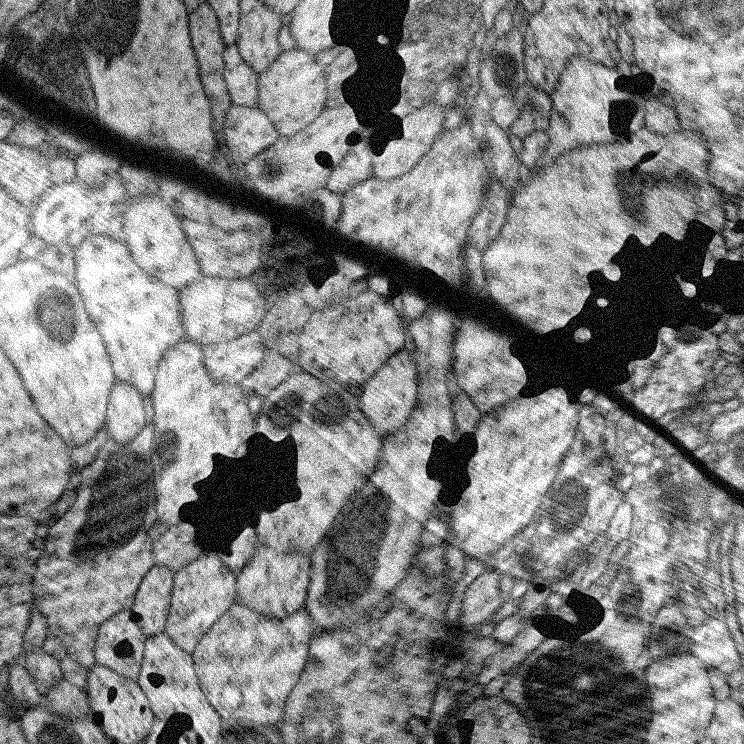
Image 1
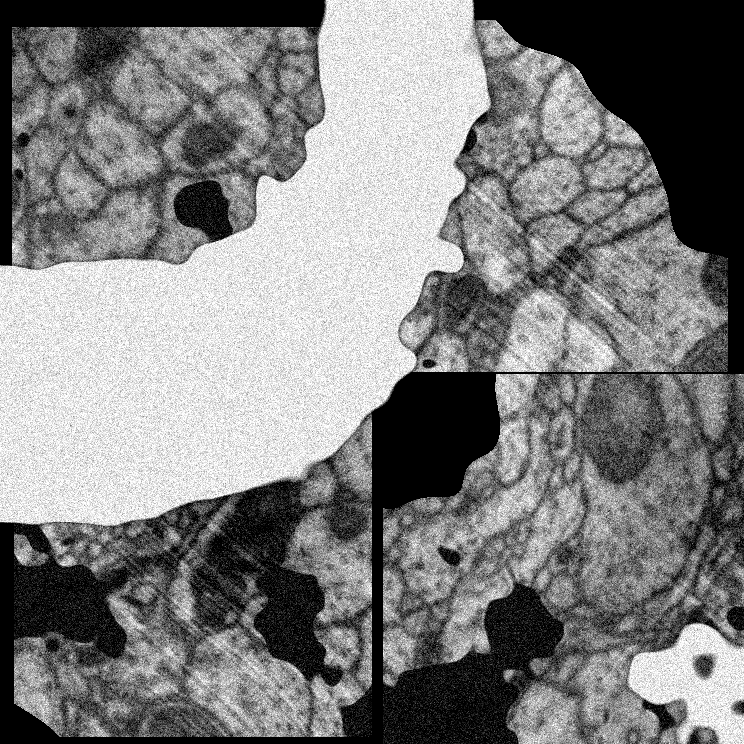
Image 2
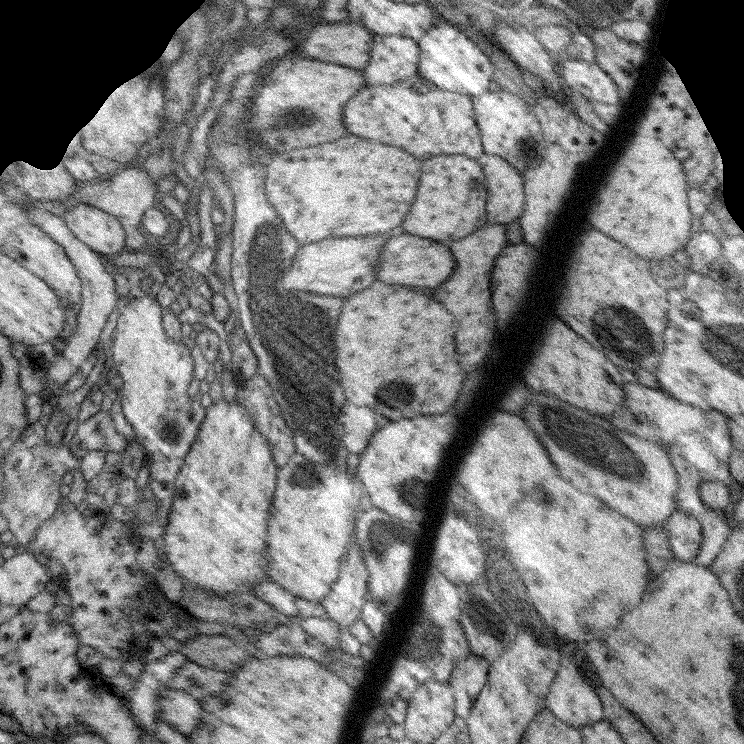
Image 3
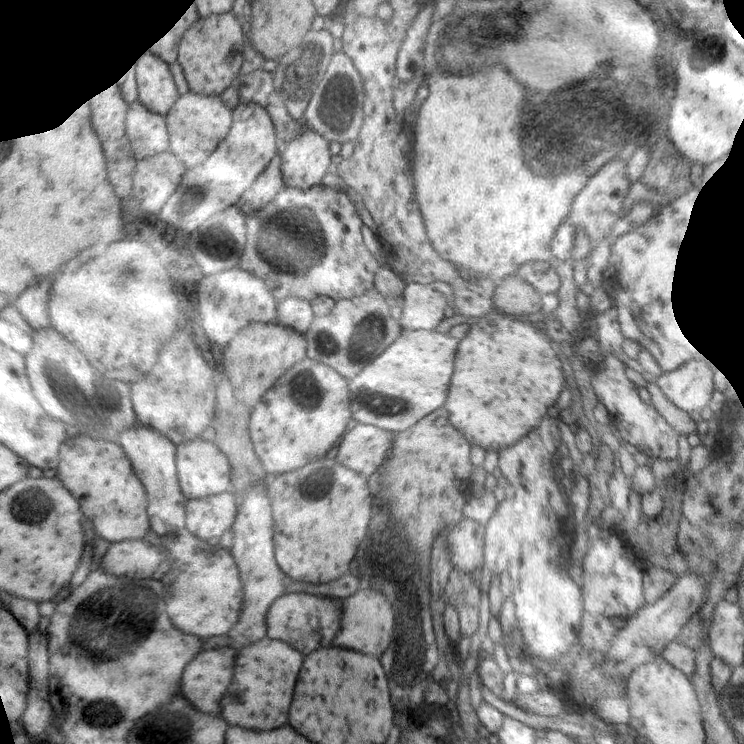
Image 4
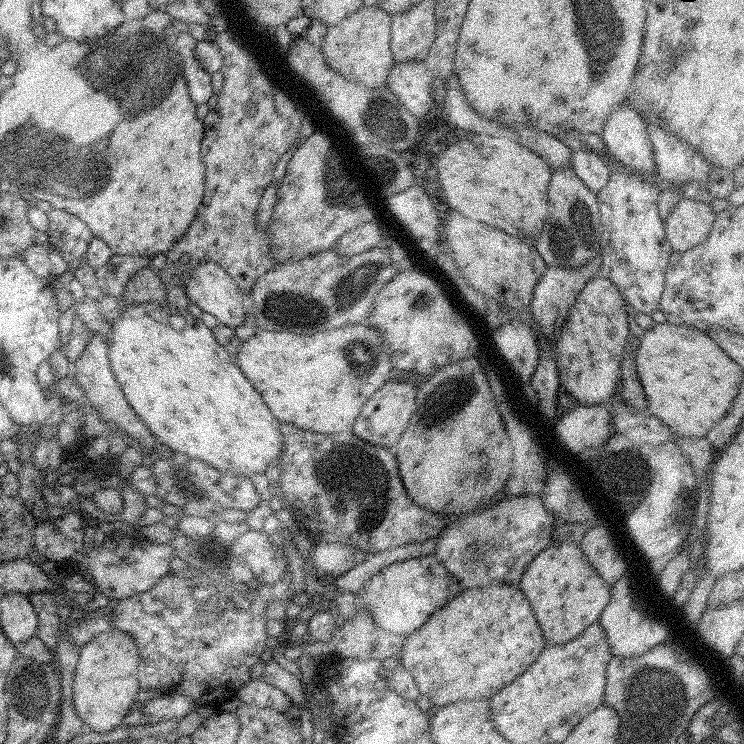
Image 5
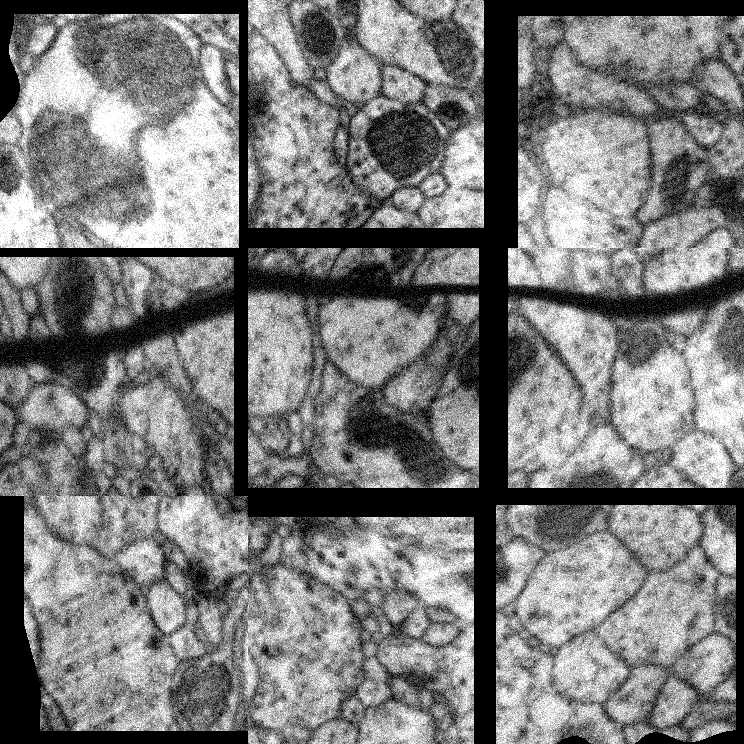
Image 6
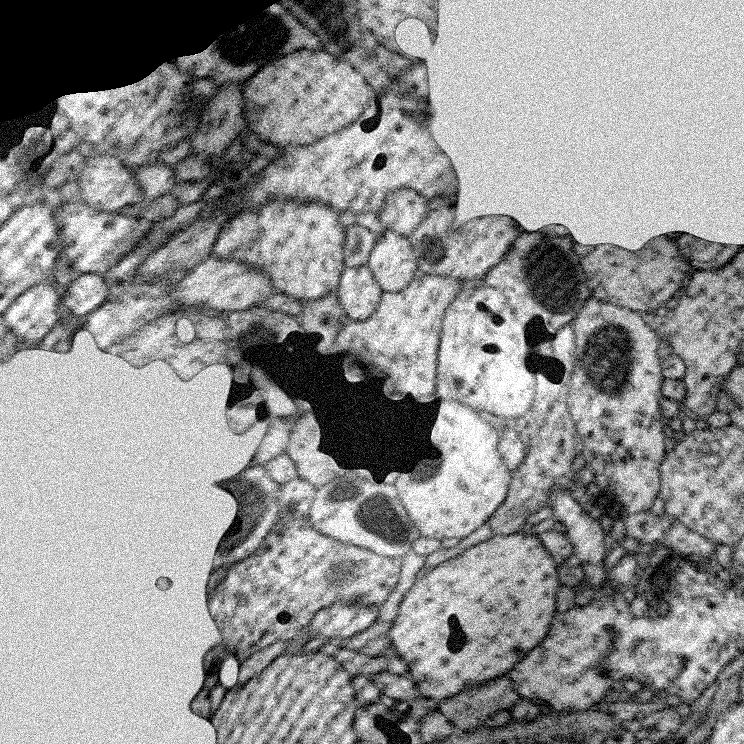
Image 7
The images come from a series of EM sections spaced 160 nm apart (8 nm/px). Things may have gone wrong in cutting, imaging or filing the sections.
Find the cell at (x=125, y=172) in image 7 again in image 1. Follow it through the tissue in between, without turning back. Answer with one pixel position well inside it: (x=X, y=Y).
(x=24, y=175)

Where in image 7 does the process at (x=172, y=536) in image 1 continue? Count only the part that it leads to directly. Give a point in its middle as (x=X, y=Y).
(x=401, y=349)

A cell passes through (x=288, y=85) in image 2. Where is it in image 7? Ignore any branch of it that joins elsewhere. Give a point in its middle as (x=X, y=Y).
(x=82, y=295)

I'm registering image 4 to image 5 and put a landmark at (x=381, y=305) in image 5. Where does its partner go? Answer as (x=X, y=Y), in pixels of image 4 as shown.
(x=327, y=365)

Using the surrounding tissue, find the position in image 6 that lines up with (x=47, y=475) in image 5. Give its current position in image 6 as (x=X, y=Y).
(x=143, y=479)

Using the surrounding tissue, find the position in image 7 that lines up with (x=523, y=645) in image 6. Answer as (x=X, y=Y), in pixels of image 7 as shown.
(x=688, y=304)

